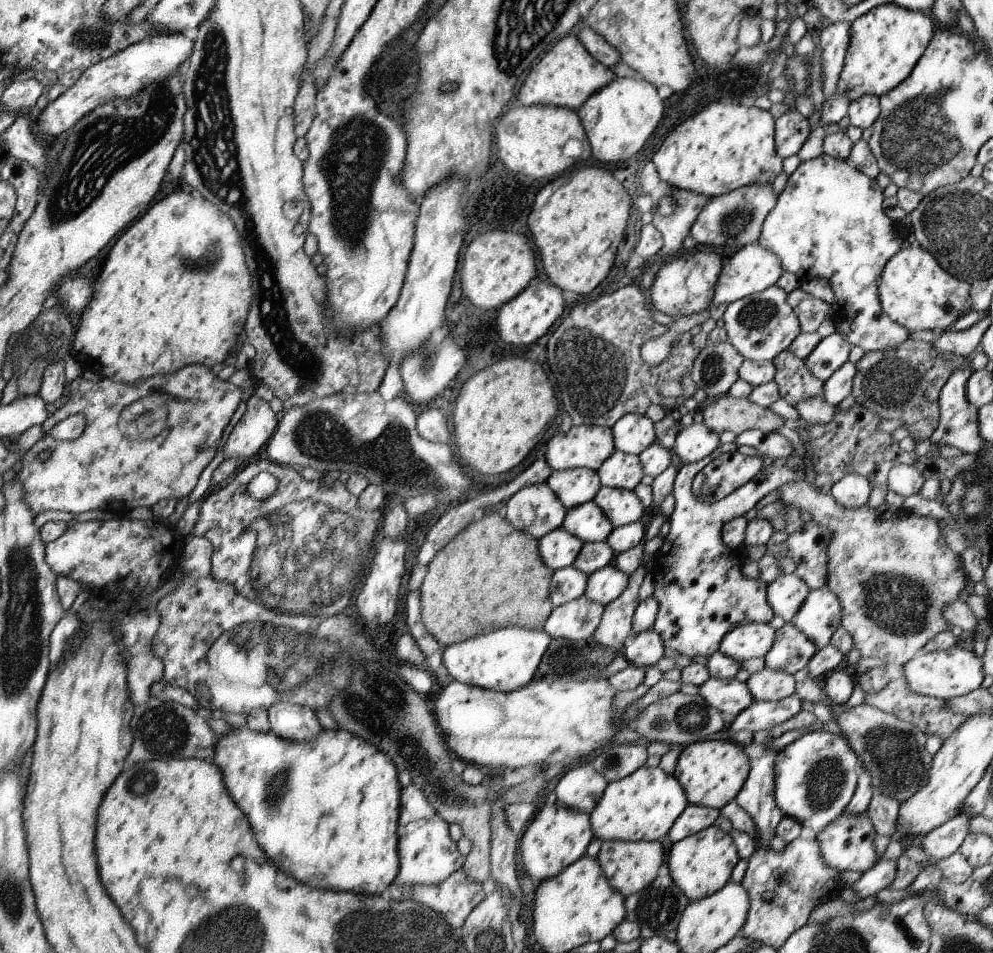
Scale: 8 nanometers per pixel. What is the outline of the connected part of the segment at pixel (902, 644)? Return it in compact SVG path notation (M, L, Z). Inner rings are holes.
M796 480L797 486L792 484L785 486L778 486L778 493L780 500L790 504L794 507L801 508L805 507L810 514L812 514L812 520L820 526L826 526L830 530L830 542L828 542L828 580L826 581L826 587L836 594L836 598L840 600L841 604L841 627L846 630L848 634L852 637L854 647L858 649L861 656L864 658L880 658L880 660L885 660L887 663L896 664L902 666L906 664L909 660L915 657L915 654L921 650L921 648L928 642L932 640L936 634L944 632L944 630L950 630L946 618L942 616L944 608L954 604L956 600L959 600L960 592L966 588L966 580L963 567L961 566L961 556L958 556L950 545L946 542L944 531L939 526L938 519L932 517L921 516L915 513L903 512L896 518L882 518L880 514L876 514L876 509L866 506L862 508L856 508L856 510L848 510L844 506L840 506L835 500L831 493L822 494L814 485L810 483L805 484L804 480Z

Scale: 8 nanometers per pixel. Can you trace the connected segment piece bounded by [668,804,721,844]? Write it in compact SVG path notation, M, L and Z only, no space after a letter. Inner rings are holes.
M689 804L670 828L670 832L668 832L670 842L674 844L691 834L712 826L720 813L719 809Z

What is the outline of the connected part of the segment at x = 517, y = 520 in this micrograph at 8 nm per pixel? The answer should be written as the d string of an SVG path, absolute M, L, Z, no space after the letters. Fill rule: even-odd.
M546 483L521 488L506 501L506 520L536 540L562 527L567 512Z

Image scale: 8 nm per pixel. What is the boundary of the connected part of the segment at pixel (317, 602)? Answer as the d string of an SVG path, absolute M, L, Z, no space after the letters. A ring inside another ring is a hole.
M264 456L248 464L229 484L202 501L192 534L206 537L213 544L211 572L216 580L230 582L242 596L254 600L262 607L297 615L317 613L322 618L328 618L341 613L349 605L349 593L354 593L355 585L363 575L363 562L366 560L364 556L356 558L356 554L365 554L367 548L373 546L377 538L375 533L383 526L389 497L382 502L382 506L367 513L360 510L358 500L359 496L348 490L346 479L339 480L336 474L324 473L322 478L306 480L295 468L278 465ZM264 471L276 476L278 488L270 498L256 500L248 494L248 484L252 482L252 478ZM330 572L334 576L332 586ZM280 580L284 580L286 586L278 586ZM330 588L347 595L338 601L332 600Z

